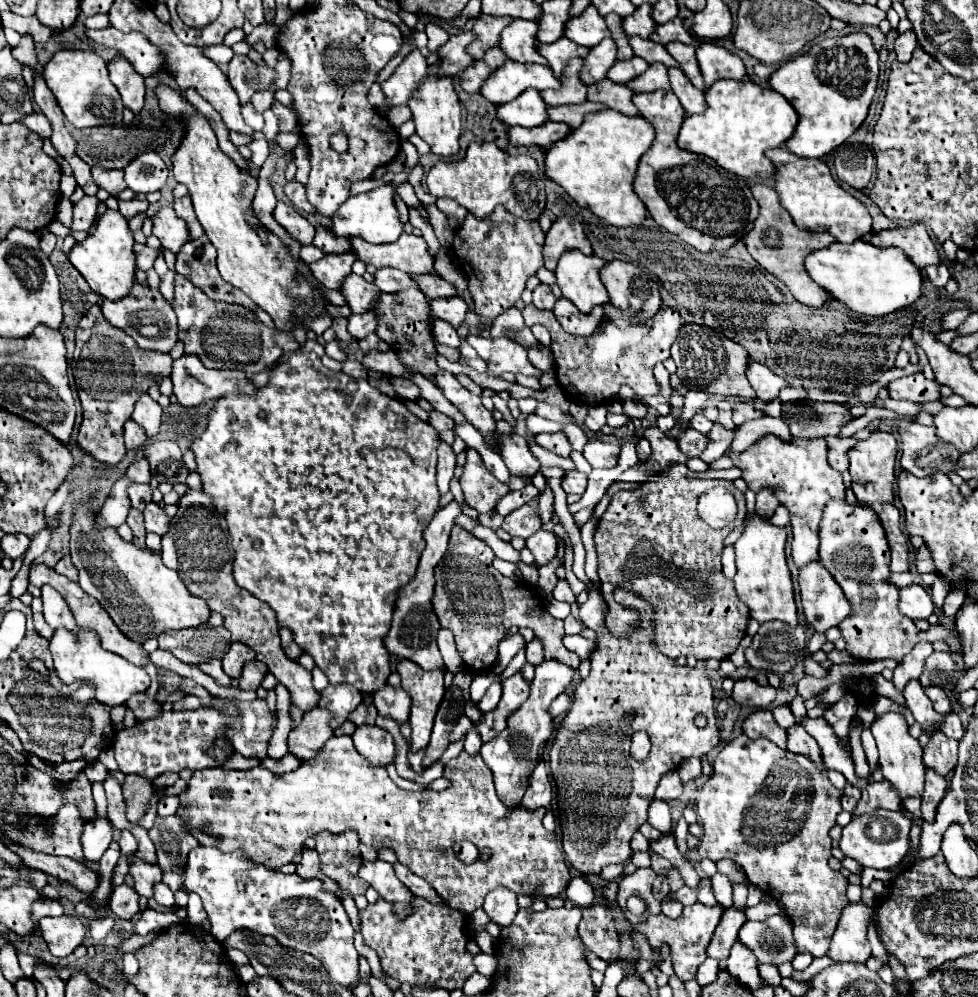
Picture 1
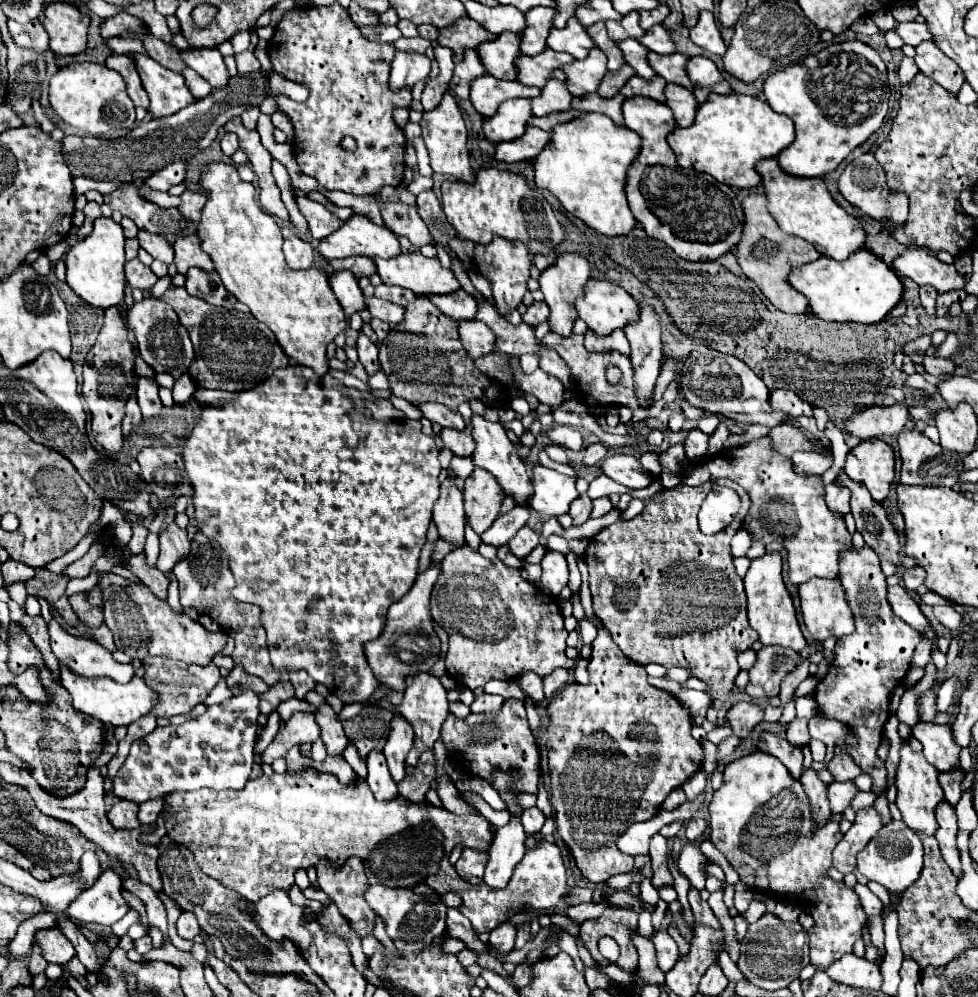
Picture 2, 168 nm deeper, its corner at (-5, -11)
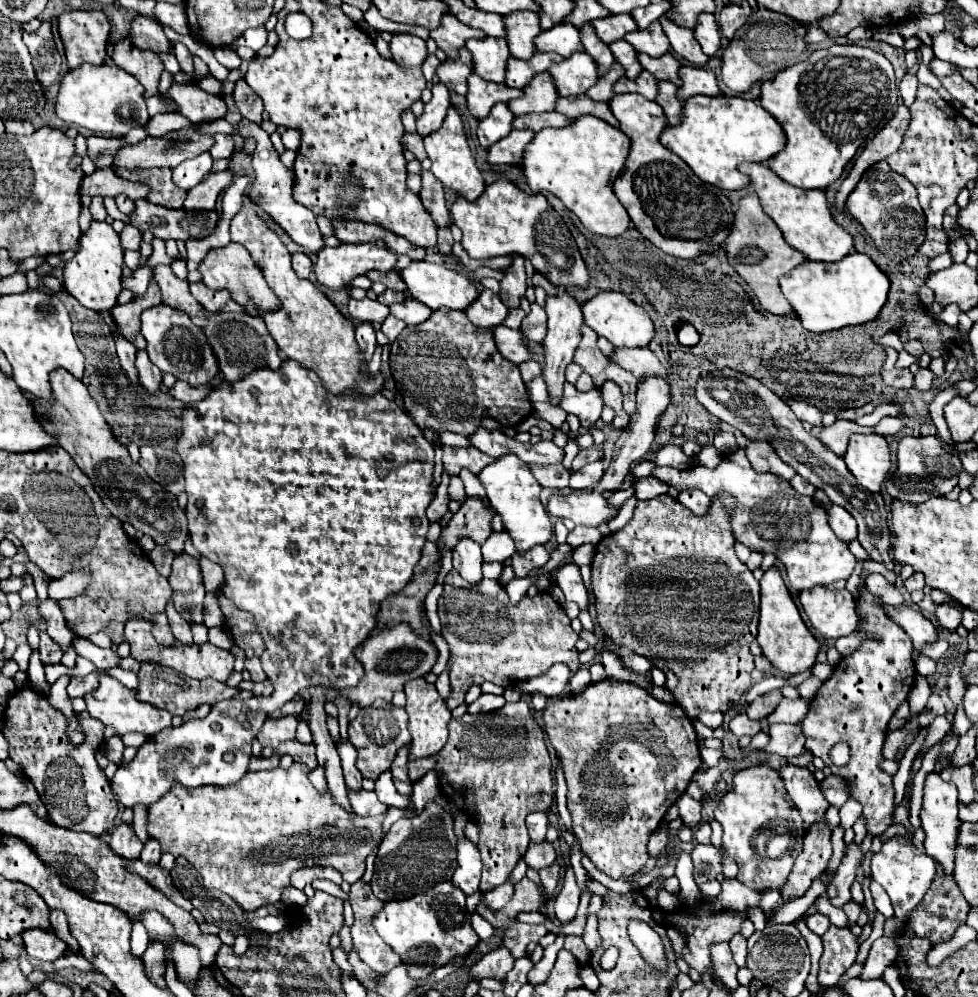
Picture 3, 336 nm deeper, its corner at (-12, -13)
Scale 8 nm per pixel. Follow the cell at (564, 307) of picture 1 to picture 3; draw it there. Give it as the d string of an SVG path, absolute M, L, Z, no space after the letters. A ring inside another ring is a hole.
M644 347L644 349L614 349L614 355L610 357L610 361L620 363L626 371L634 373L638 379L662 377L664 381L668 381L668 369L662 367L658 357L648 347Z

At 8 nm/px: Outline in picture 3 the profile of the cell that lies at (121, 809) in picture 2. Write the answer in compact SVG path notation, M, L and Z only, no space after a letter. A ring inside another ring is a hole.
M120 823L112 833L110 833L110 837L106 839L108 841L108 845L110 845L110 849L116 853L116 855L120 855L120 857L126 857L126 859L138 859L140 857L140 851L142 851L142 843L140 843L140 839L136 837L136 833L130 829L130 827L126 827L124 823Z

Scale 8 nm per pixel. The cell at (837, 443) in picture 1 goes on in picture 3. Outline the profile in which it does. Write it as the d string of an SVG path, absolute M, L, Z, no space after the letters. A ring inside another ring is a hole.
M832 505L828 509L828 523L840 541L852 543L856 539L856 521L850 513L846 513L846 509Z

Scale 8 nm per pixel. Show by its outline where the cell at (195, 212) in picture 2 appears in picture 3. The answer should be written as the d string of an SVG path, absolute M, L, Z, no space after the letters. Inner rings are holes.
M218 171L208 175L200 185L192 187L188 191L188 197L184 201L184 209L192 211L192 209L214 209L218 195L232 183L232 171Z

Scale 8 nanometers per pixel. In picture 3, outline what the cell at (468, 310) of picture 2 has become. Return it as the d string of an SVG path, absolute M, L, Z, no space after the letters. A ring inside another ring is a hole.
M484 289L476 299L476 305L472 305L472 309L466 309L464 313L478 327L498 327L504 323L508 307L490 289Z

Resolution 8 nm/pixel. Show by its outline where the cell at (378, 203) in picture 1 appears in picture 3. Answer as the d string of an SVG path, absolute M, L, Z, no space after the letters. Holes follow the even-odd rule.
M340 245L324 247L316 255L314 273L320 285L328 289L350 287L350 281L368 271L388 273L396 263L396 253L388 253L384 245Z

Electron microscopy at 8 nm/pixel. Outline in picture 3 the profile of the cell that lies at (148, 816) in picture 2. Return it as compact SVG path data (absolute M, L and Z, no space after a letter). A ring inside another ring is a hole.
M148 839L148 841L146 841L146 845L144 845L144 849L142 849L140 859L142 859L144 863L158 863L158 861L160 861L160 855L162 855L162 851L160 851L158 841Z

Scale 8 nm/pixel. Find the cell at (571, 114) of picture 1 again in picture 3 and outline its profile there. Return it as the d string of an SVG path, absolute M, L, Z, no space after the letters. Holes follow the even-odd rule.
M552 111L552 113L526 113L520 117L514 117L512 127L514 129L532 129L532 131L540 131L546 127L566 127L568 123L572 123L572 119Z

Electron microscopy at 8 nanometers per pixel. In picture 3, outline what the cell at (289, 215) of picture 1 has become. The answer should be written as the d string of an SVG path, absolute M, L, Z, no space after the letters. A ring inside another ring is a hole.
M294 253L292 255L292 267L294 267L298 277L308 279L308 275L312 271L312 259L308 255L304 255L304 253Z

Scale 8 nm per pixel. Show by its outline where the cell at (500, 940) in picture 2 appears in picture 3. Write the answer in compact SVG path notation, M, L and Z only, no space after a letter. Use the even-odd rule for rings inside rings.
M496 947L488 955L484 955L476 965L472 965L472 969L468 971L468 975L474 981L482 981L482 979L504 981L506 979L506 973L512 967L514 967L514 959L508 957L508 949Z

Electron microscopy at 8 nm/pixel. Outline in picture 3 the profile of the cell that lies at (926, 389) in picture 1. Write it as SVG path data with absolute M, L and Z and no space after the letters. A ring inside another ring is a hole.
M836 419L830 427L824 427L818 435L820 443L826 445L830 451L834 451L836 455L844 455L844 449L848 445L848 437L854 435L854 433L870 433L874 429L870 427L860 427L856 425L854 421L842 421L842 419Z

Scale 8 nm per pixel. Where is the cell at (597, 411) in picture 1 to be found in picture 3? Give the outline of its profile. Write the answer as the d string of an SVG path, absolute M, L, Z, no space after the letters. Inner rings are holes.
M604 458L593 463L588 463L578 473L572 473L572 477L570 477L570 489L584 491L584 489L592 489L592 485L598 484L604 474L603 461Z

